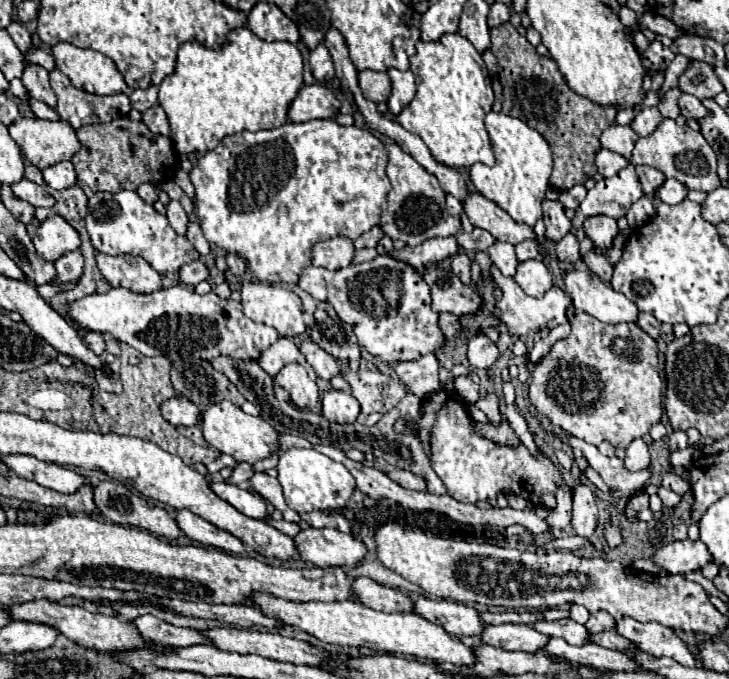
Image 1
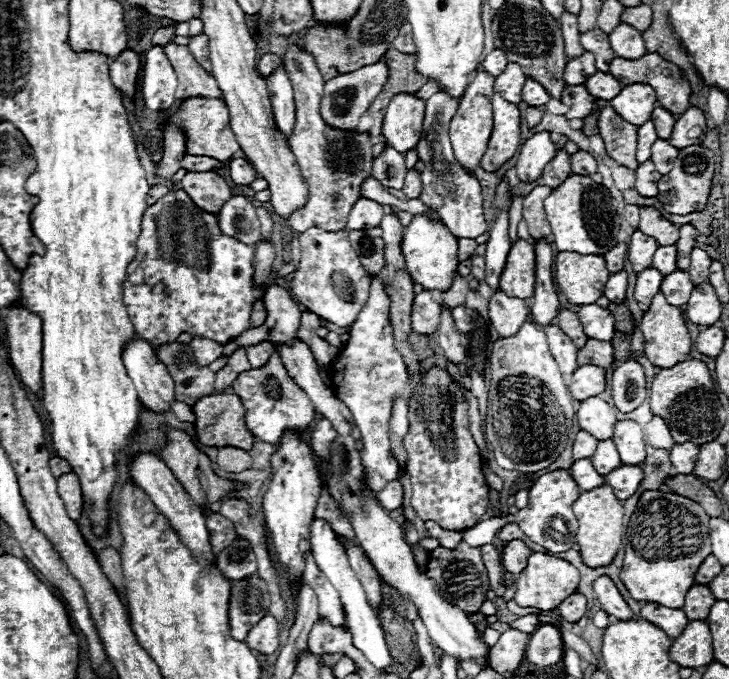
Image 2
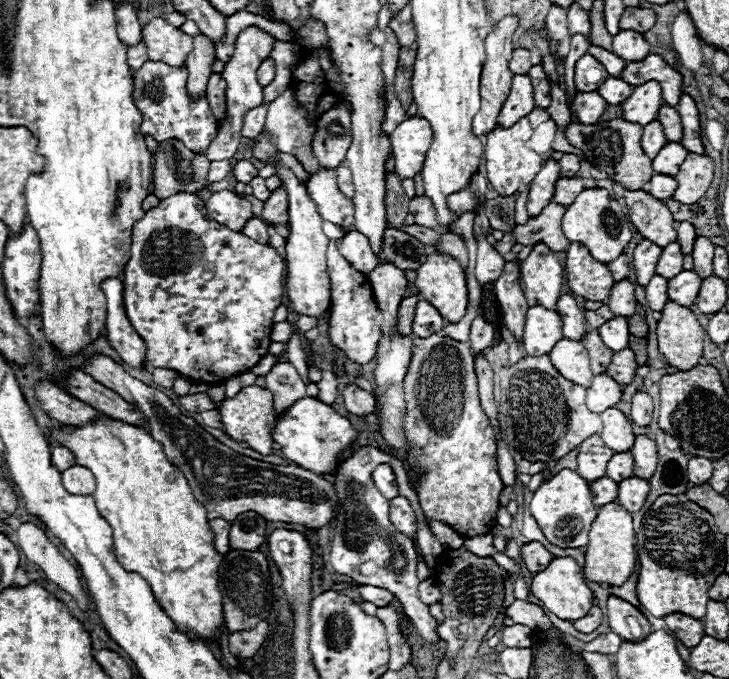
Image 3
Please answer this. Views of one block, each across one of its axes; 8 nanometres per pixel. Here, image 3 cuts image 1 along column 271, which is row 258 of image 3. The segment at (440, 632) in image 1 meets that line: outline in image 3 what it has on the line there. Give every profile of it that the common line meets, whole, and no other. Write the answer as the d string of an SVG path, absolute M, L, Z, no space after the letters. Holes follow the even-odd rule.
M586 188L570 206L566 206L566 212L562 216L562 232L570 242L584 244L592 258L604 264L616 260L632 238L628 216L624 214L620 202L616 202L604 188Z

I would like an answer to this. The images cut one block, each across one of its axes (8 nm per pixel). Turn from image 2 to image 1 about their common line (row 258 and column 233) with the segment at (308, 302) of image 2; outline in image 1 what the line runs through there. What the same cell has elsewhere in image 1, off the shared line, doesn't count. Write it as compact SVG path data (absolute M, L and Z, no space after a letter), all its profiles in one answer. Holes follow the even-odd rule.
M172 286L152 294L112 288L106 294L92 294L72 302L70 316L82 328L110 332L116 340L130 344L144 356L162 354L170 360L176 360L176 356L196 356L204 360L230 356L234 360L258 360L260 354L280 338L274 328L246 318L240 302L234 302L232 298L218 298L214 292L200 296L184 286Z

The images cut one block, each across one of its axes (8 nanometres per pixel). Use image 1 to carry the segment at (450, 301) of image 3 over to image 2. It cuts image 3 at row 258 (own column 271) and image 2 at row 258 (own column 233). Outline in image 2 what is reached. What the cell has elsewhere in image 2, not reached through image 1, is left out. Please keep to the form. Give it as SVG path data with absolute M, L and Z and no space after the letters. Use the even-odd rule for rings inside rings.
M424 214L412 216L410 224L404 230L400 248L406 262L406 270L410 272L414 282L422 284L428 290L444 292L450 288L452 278L456 276L456 268L458 268L458 244L456 244L456 236L448 232L442 220L432 220Z

